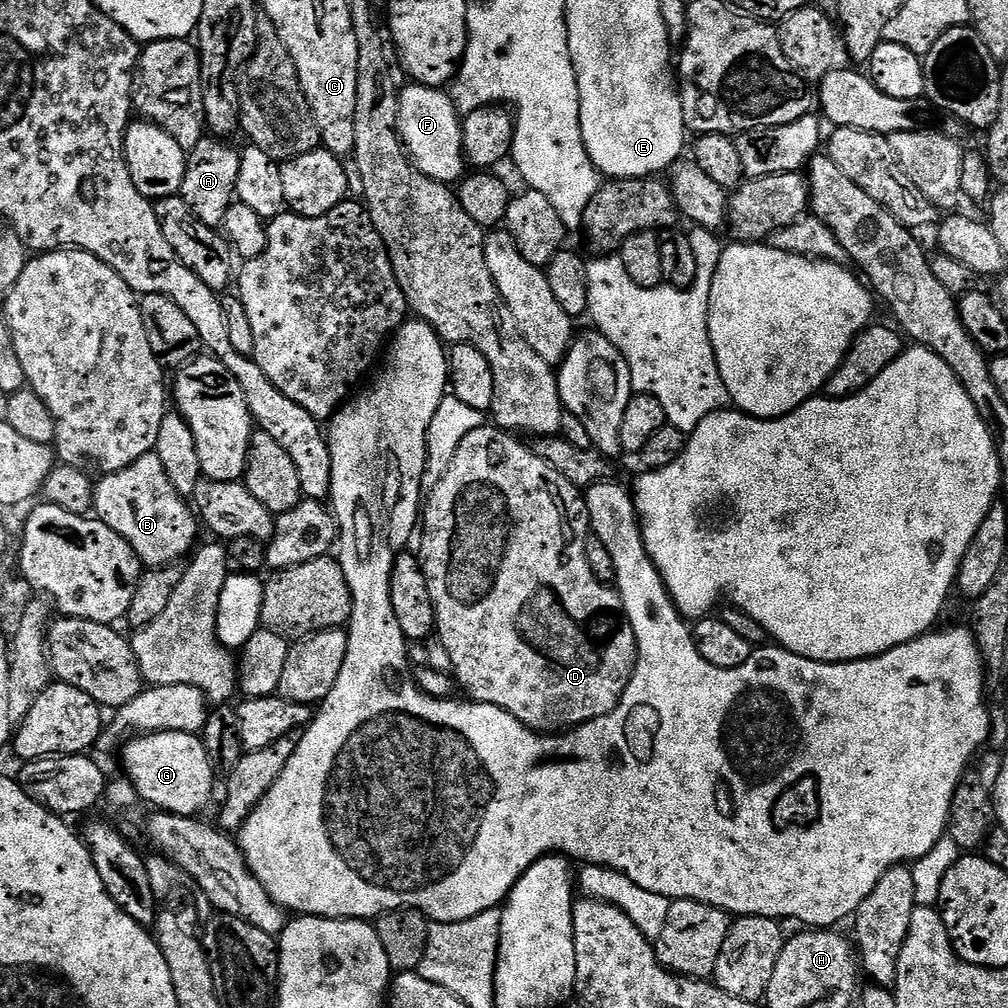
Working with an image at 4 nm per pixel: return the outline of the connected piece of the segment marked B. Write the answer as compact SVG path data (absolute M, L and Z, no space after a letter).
M155 451L147 452L138 458L138 462L101 475L99 479L94 484L95 515L110 526L110 530L126 538L141 565L163 568L166 564L183 561L197 547L198 517L189 501L170 486L166 466L162 466L162 458L158 458Z

